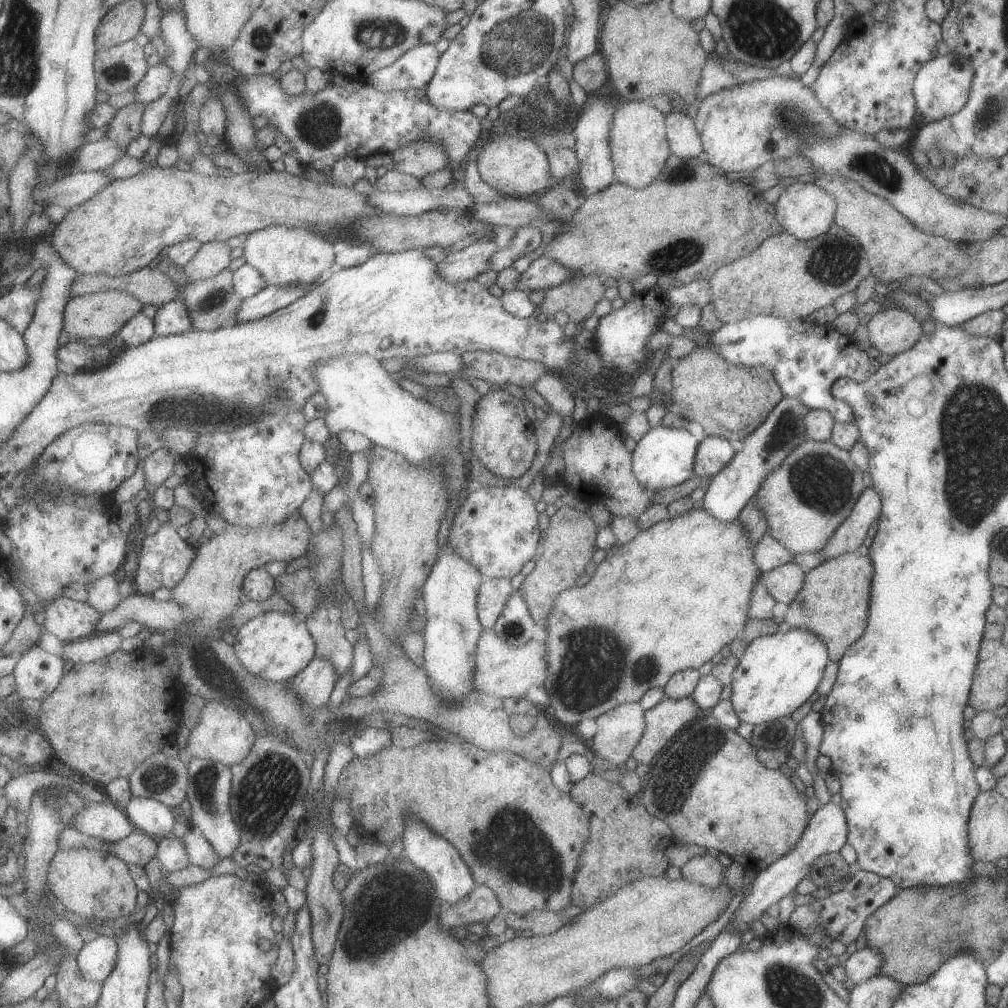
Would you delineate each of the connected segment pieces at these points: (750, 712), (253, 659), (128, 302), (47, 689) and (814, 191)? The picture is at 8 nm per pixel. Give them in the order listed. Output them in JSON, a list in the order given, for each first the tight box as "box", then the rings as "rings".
[{"box":[729,628,827,725],"rings":[[[782,628],[775,634],[754,638],[738,659],[730,682],[729,700],[737,718],[758,725],[790,716],[816,691],[827,661],[825,645],[809,630]]]},{"box":[235,611,316,682],"rings":[[[281,611],[267,612],[250,620],[242,629],[235,632],[236,650],[241,662],[249,672],[269,682],[286,682],[297,676],[316,658],[316,640],[308,628],[306,619],[299,614]]]},{"box":[64,290,145,341],"rings":[[[119,290],[74,296],[65,309],[64,332],[73,341],[79,338],[107,339],[120,332],[134,316],[139,316],[145,307],[139,298]]]},{"box":[13,647,65,701],"rings":[[[33,647],[18,657],[13,673],[20,700],[44,701],[60,687],[65,676],[65,660],[61,655]]]},{"box":[774,181,835,240],"rings":[[[787,181],[774,203],[774,208],[777,224],[783,231],[799,240],[809,240],[827,232],[833,224],[833,216],[835,216],[833,196],[813,183]]]}]

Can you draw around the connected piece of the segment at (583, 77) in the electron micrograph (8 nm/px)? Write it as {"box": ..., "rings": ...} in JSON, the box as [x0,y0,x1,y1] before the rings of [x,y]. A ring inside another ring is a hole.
{"box":[573,51,608,93],"rings":[[[596,51],[591,52],[587,58],[583,58],[573,66],[574,78],[588,93],[608,83],[607,62],[601,52]]]}

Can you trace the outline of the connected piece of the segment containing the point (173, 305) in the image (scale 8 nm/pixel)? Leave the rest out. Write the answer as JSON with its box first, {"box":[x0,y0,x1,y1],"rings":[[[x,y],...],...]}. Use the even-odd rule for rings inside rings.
{"box":[154,298,194,336],"rings":[[[182,298],[160,306],[155,314],[154,323],[159,336],[185,334],[194,329],[189,309]]]}

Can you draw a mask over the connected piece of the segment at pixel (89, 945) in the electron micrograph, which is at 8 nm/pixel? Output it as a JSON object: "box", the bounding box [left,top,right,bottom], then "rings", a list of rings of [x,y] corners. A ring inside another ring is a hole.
{"box":[78,932,120,983],"rings":[[[103,932],[85,943],[78,956],[81,972],[87,980],[104,983],[116,970],[120,944],[112,933]]]}

